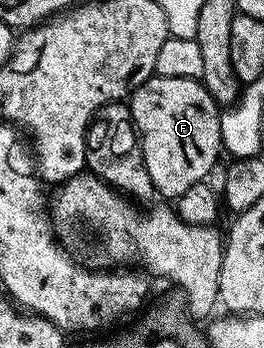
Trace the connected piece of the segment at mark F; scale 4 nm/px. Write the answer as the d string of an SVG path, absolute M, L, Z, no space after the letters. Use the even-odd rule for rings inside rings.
M153 76L143 81L130 94L132 123L136 127L136 136L140 138L142 159L146 163L146 171L150 171L152 185L162 198L175 199L189 187L194 187L199 181L205 180L208 172L216 165L216 160L222 157L220 144L221 106L208 93L207 87L194 79L166 79Z

